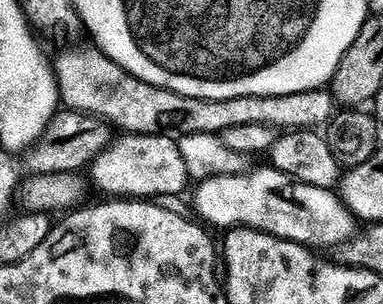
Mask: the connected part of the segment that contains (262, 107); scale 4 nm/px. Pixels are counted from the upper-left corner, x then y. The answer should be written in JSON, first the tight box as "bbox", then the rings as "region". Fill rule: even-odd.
{"bbox":[54,49,338,136],"region":[[[76,49],[54,61],[60,87],[60,100],[66,106],[92,117],[101,117],[117,125],[125,134],[150,136],[163,134],[172,128],[176,135],[222,135],[230,127],[267,125],[277,131],[316,131],[327,126],[338,109],[338,102],[327,88],[311,89],[294,95],[242,95],[238,99],[207,101],[187,97],[169,89],[159,89],[130,75],[100,49]]]}

